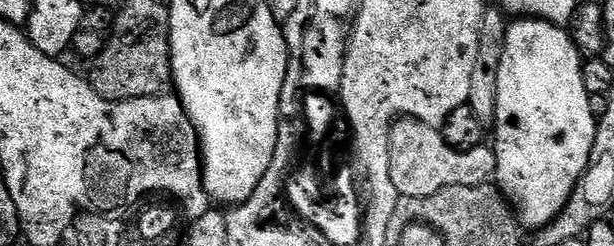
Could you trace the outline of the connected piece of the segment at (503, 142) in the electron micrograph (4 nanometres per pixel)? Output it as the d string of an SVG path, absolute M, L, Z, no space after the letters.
M518 18L506 29L504 58L500 58L500 78L496 86L496 118L492 125L492 131L498 135L498 144L496 143L496 155L498 158L496 184L502 195L505 196L506 203L513 208L514 215L517 216L518 223L523 229L537 230L551 224L556 218L556 214L560 214L560 210L564 210L564 206L568 202L576 182L582 177L584 170L588 166L588 158L592 154L592 142L596 138L598 122L592 114L592 109L589 105L591 95L584 86L584 78L582 77L583 63L584 58L578 52L573 40L570 39L569 31L565 27L549 24L546 20Z

